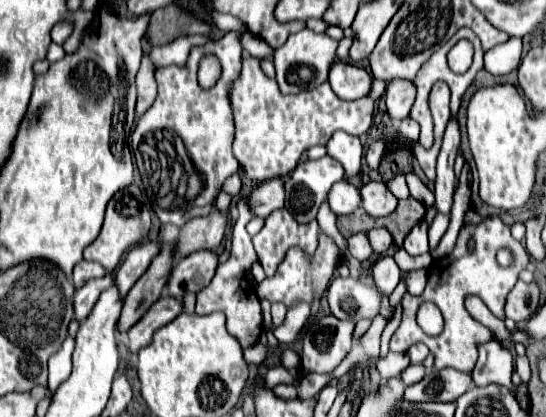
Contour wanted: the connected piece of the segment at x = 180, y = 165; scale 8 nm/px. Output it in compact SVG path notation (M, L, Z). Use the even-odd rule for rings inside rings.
M227 32L221 38L209 38L205 46L193 46L187 64L185 66L165 66L155 70L155 80L157 80L157 98L153 106L139 118L135 126L135 134L131 134L131 150L137 160L137 168L141 172L141 180L147 192L147 198L159 216L161 224L175 224L183 226L189 218L193 216L203 216L209 210L195 210L195 208L211 208L215 204L215 198L223 186L223 182L239 170L239 162L233 156L231 144L233 144L233 110L229 104L229 90L231 84L241 76L241 44L239 44L239 34L237 32ZM205 54L215 54L221 60L223 72L219 82L203 90L197 84L197 66L201 56Z

